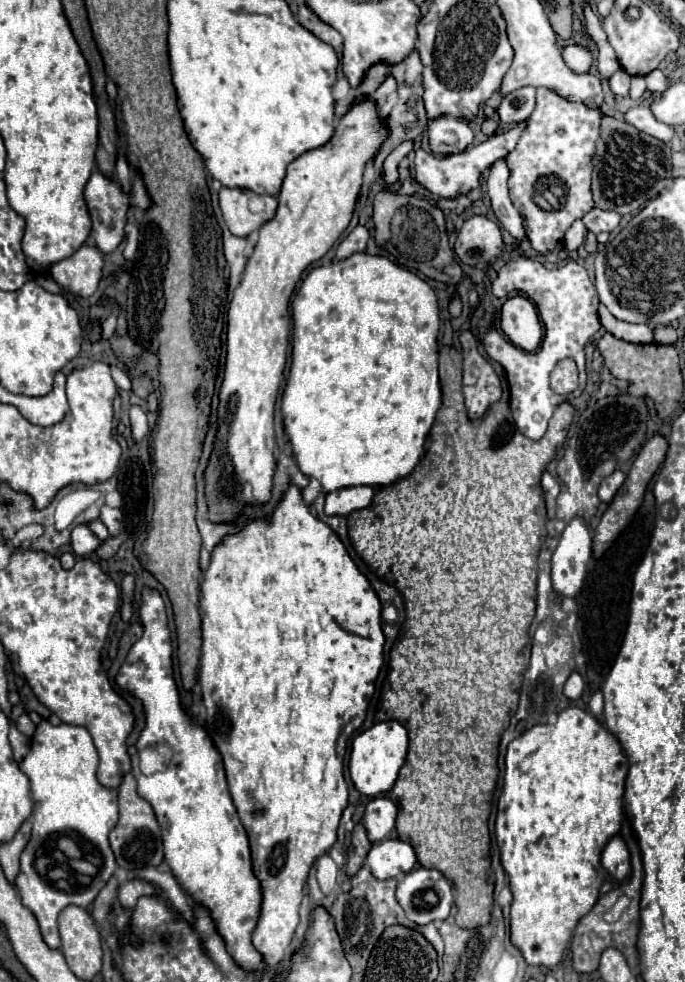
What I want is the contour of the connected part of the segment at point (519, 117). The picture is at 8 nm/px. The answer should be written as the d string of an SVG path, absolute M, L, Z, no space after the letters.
M523 87L503 97L497 113L501 117L501 123L511 125L525 121L533 113L533 107L535 107L535 89Z

